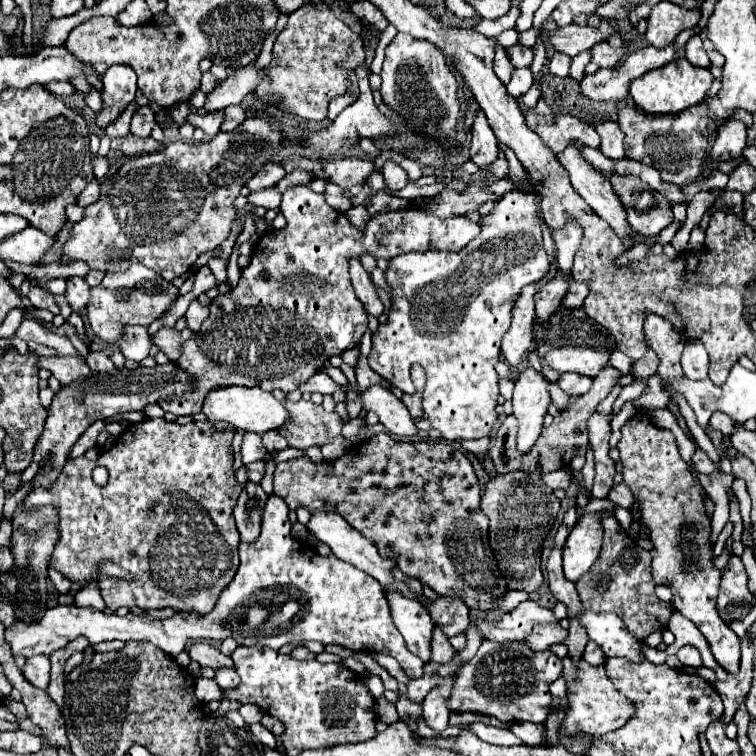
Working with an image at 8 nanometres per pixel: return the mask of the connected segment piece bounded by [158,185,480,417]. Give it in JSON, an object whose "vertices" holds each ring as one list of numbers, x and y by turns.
{"vertices":[[308,185,290,187,282,195,282,215,288,219,284,229,272,229,264,233,254,245,252,261,242,269,240,281,226,295,218,295,210,303,210,315,188,341,180,347,180,357,174,361,184,371,192,373,192,387,180,397,164,397,158,405,180,415,200,413,204,395,216,387,224,385,246,385,260,387,264,391,280,389,290,393,298,389,306,379,318,371,318,347,312,347,312,329,316,339,320,339,322,359,340,355,346,349,352,349,360,343,364,331,368,329,368,317,362,303,354,295,348,275,348,261,360,253,372,253,384,259,392,259,408,251,460,251,466,247,478,233,480,225,468,221,466,217,438,219,428,209,402,209,376,215,363,229,352,227,346,215,334,211,326,205,324,193,314,193]]}

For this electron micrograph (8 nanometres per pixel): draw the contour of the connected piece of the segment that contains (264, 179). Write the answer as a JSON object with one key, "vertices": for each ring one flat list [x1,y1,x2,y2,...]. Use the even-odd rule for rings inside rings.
{"vertices":[[266,163,266,165,262,165,262,169,252,179,246,181,246,187,250,191,268,189,268,187,274,187,284,175,286,175,286,171,280,163]]}

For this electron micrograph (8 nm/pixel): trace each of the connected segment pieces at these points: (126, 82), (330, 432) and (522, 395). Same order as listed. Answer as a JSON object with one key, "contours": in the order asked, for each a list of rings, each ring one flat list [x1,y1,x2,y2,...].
{"contours":[[[114,65,102,77,102,109,96,113,96,125,106,129,136,97,136,73,126,65]],[[300,399,298,403,284,401,290,417,280,425,278,433,290,447,306,451,312,445,322,447,328,439,340,435,342,419,336,413,326,413,322,405]],[[528,367,520,377,518,383,514,387,514,395,512,395,512,407,514,407,514,415,520,423,520,431,518,431,518,449,520,451,528,451,540,431,542,431,542,419,548,411,548,405,552,403,548,385,552,381,548,381,542,373,538,373,534,367]]]}

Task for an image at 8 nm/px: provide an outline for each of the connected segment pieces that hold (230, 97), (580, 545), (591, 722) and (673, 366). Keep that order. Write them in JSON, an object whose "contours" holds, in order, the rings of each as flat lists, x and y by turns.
{"contours":[[[252,65,246,67,238,67,236,71,232,71,226,81,222,81,212,93,208,93,206,97,206,109,212,111,220,111,228,105,238,105,242,103,242,99,248,93,254,93,256,85,262,81,264,77,264,69]],[[600,513,580,515,564,545,564,575,570,581,578,581,596,561,602,545]],[[564,657,562,663,564,663,562,673,564,673,566,685,568,685,570,711,566,715,566,721,560,725,560,735,574,735,574,733,584,731,584,733,598,737,598,735,620,729,632,717,634,705,626,697,620,697,620,693,616,693,612,681,608,681,608,677,606,677,604,665,592,667,584,659,580,659,578,667,574,667,570,657]],[[648,313,644,329,646,329,648,345,660,357,658,375,664,381,676,381,676,379,684,377,684,371,680,367,680,355,682,355,686,339,682,335,678,335,668,321,656,317,654,313]]]}

